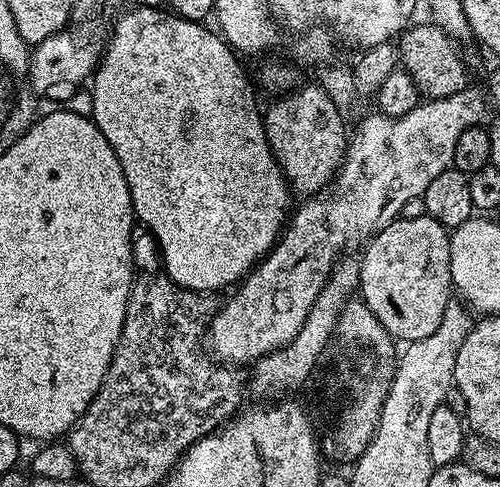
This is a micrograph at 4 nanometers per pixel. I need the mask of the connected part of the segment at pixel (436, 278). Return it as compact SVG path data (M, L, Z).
M400 216L391 221L379 233L374 234L366 242L362 250L360 285L358 292L363 295L362 304L379 322L392 338L402 343L410 343L417 339L425 339L437 331L441 324L441 315L445 315L445 307L453 299L451 284L451 235L446 225L437 223L437 219L424 216L421 218L405 218Z

